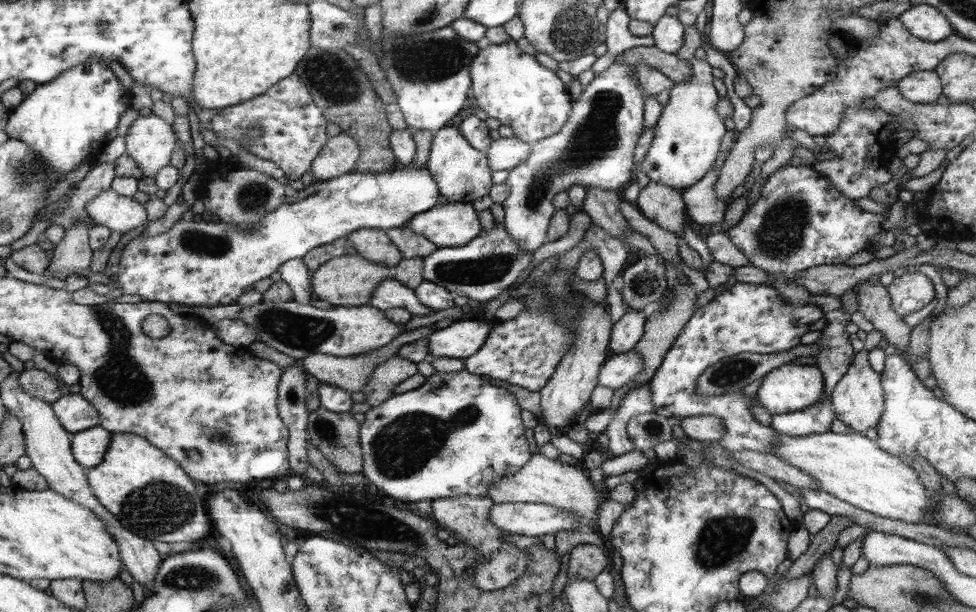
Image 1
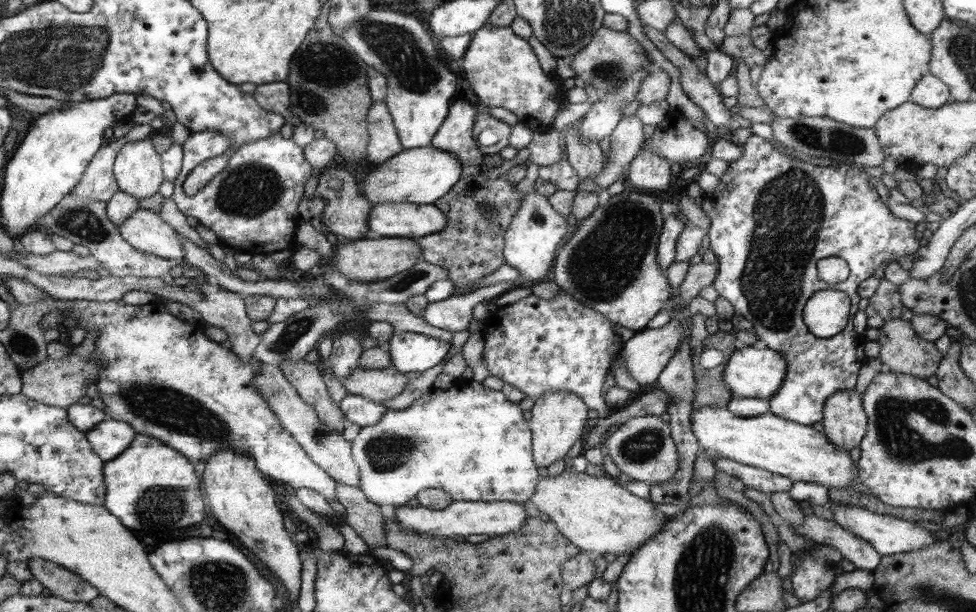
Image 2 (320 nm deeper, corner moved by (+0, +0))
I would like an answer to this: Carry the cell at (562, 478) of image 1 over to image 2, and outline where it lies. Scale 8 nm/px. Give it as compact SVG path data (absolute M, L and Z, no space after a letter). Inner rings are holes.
M567 468L561 474L542 477L526 508L536 507L548 520L555 522L569 542L584 552L596 554L633 554L658 534L670 516L658 514L652 501L644 500L608 477L574 472Z

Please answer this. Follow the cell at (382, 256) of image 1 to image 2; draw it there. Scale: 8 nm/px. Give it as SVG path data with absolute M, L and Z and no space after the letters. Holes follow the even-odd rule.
M332 166L326 170L321 170L317 176L319 179L315 196L319 196L326 202L321 215L325 230L335 235L344 236L346 241L373 238L374 236L369 229L369 216L373 206L361 191L358 178L352 176L350 172L344 172L340 168L333 168Z

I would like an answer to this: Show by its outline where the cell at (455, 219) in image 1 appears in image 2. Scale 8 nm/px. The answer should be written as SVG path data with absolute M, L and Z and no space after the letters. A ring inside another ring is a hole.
M373 204L369 229L374 237L418 239L444 230L449 216L435 204Z

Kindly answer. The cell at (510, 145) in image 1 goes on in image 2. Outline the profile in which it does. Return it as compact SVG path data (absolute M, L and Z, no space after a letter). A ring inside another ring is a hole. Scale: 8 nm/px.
M554 130L535 131L532 143L528 145L529 160L538 166L549 166L560 162L560 132Z

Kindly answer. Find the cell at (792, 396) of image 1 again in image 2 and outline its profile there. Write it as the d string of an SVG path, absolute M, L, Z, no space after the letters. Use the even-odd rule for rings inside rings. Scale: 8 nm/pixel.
M738 345L724 365L724 384L731 394L744 398L769 399L777 394L785 382L787 361L784 354L762 345Z

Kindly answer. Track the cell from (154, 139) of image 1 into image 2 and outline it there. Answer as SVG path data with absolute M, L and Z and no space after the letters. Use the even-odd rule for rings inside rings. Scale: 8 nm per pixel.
M150 138L126 142L114 164L114 179L120 191L134 196L136 201L152 197L165 181L164 164Z

